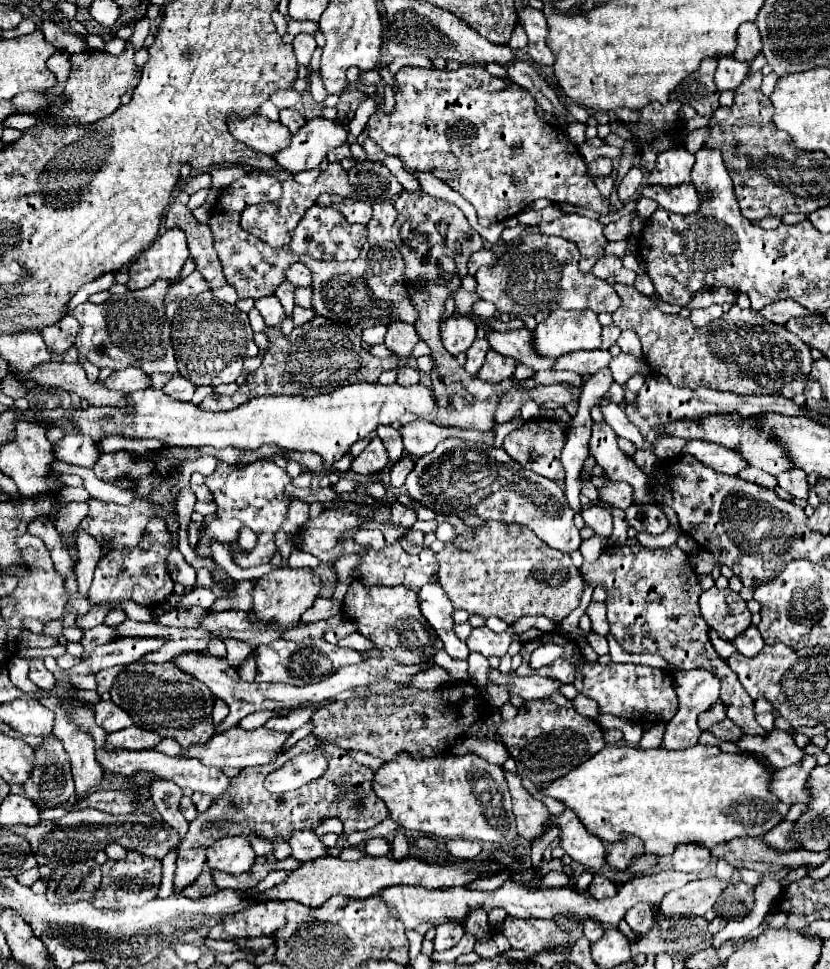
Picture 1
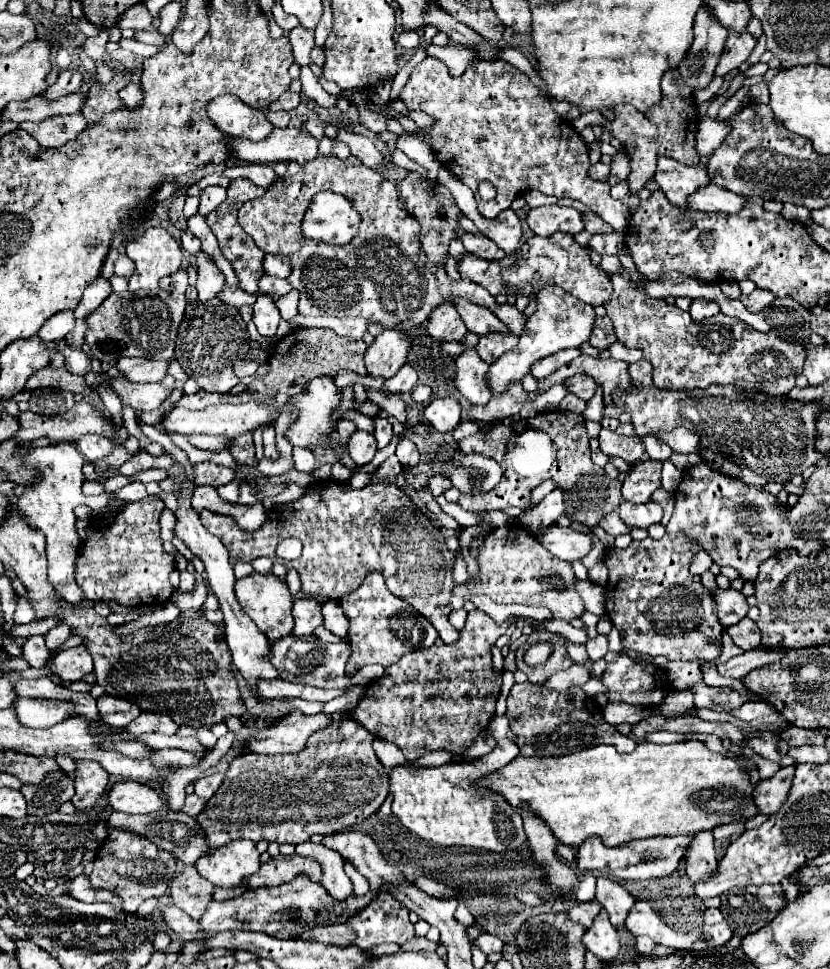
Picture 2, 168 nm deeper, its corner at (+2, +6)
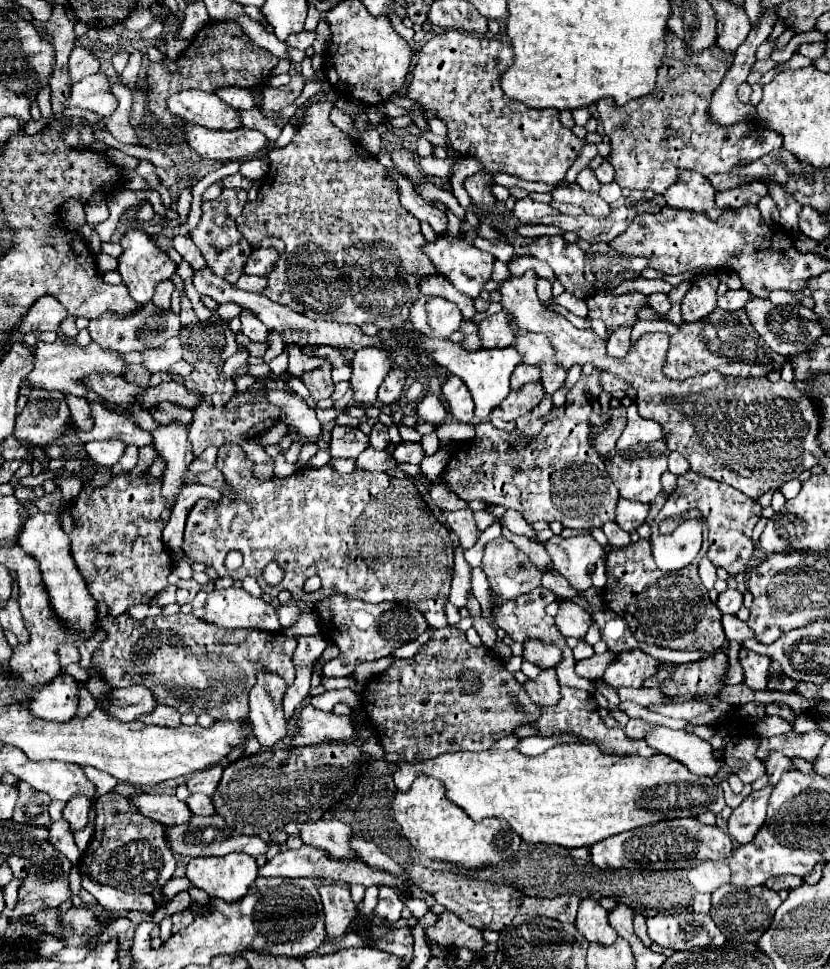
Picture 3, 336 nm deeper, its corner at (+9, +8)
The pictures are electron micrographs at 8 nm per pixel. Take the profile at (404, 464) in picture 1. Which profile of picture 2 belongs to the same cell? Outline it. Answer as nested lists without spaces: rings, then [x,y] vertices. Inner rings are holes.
[[[409,438],[399,440],[395,454],[397,454],[401,466],[411,466],[413,468],[413,466],[419,464],[419,450],[417,450],[417,446]]]

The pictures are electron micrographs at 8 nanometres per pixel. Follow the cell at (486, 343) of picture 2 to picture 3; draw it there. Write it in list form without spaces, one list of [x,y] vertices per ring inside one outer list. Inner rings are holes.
[[[504,310],[484,318],[478,324],[478,328],[480,328],[478,334],[482,338],[482,348],[506,348],[514,344],[514,332],[510,328],[510,320]]]

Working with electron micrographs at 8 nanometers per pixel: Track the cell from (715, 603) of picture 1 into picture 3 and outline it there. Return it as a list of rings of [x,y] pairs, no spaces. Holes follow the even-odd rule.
[[[726,590],[718,596],[718,608],[722,614],[736,614],[742,608],[742,594],[738,590]]]

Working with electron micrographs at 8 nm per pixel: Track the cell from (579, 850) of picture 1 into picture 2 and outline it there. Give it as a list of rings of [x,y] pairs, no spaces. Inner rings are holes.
[[[673,836],[673,838],[645,838],[627,842],[625,846],[609,848],[599,838],[587,838],[585,844],[577,848],[577,860],[575,866],[581,872],[597,872],[605,874],[613,880],[635,880],[635,878],[657,878],[671,874],[679,862],[683,860],[683,852],[687,844],[691,842],[691,836]]]

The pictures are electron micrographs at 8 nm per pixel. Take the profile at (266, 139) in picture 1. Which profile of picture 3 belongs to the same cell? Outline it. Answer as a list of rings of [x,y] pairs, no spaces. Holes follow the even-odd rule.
[[[186,90],[166,100],[168,110],[188,122],[196,122],[210,130],[240,128],[240,112],[222,102],[216,94],[202,90]]]

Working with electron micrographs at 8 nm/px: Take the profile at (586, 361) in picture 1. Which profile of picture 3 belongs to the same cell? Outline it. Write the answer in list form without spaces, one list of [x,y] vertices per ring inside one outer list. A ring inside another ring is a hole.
[[[518,364],[516,370],[512,372],[512,380],[510,380],[510,386],[512,390],[520,388],[520,386],[526,386],[530,382],[540,382],[540,370],[534,368],[534,366],[526,366],[526,364]]]

